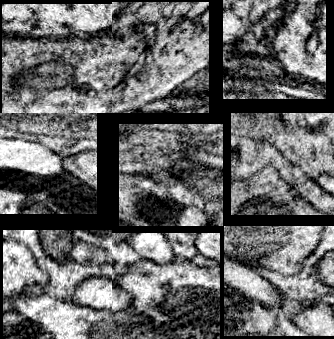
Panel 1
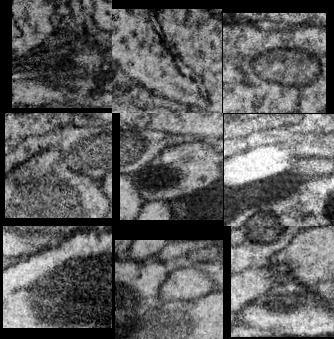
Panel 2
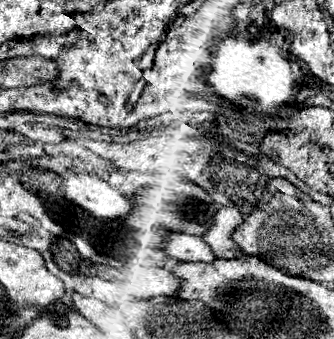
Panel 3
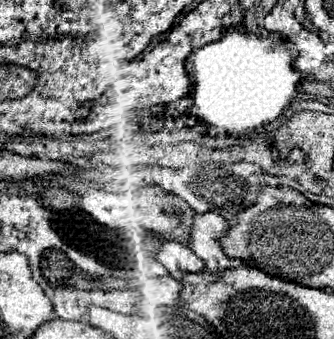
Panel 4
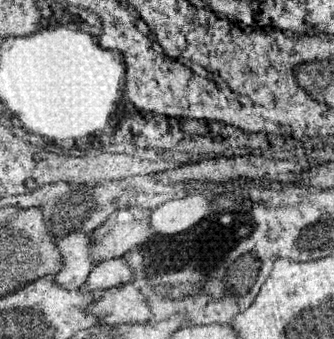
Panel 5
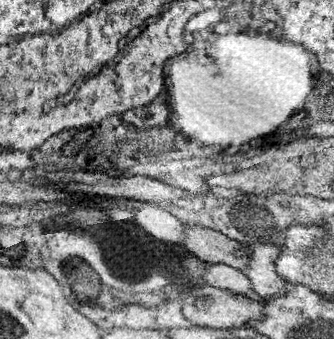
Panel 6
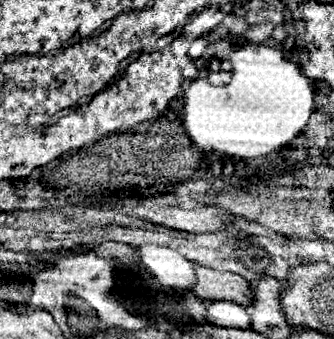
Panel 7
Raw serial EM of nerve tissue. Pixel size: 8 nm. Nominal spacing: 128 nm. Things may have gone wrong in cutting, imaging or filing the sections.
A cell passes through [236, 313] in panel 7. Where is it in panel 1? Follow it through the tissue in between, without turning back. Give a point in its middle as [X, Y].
[149, 242]

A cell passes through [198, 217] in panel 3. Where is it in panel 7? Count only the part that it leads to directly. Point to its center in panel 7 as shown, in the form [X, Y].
[210, 286]

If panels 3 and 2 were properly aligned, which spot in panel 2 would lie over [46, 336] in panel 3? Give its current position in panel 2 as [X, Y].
[279, 324]

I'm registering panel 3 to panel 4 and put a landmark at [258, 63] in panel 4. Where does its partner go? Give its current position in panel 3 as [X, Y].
[266, 54]

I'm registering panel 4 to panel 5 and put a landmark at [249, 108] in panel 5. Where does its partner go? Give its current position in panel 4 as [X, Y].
[62, 116]

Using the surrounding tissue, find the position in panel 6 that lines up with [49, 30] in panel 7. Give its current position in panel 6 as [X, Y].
[48, 8]

